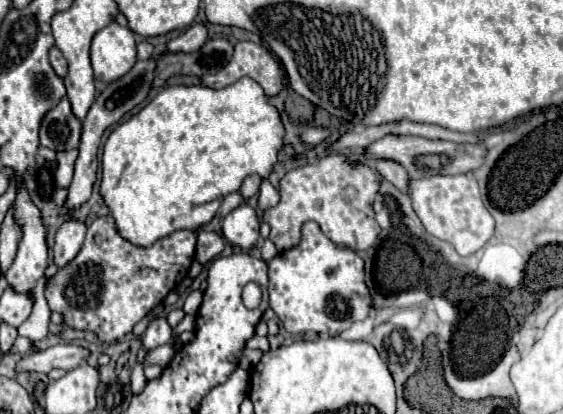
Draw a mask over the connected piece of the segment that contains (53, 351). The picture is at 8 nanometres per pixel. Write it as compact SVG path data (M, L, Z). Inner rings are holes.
M58 343L54 347L40 351L40 353L22 357L22 361L16 365L16 371L48 373L54 367L70 371L76 365L82 365L88 359L88 355L90 355L90 351L86 347L74 345L74 343Z

